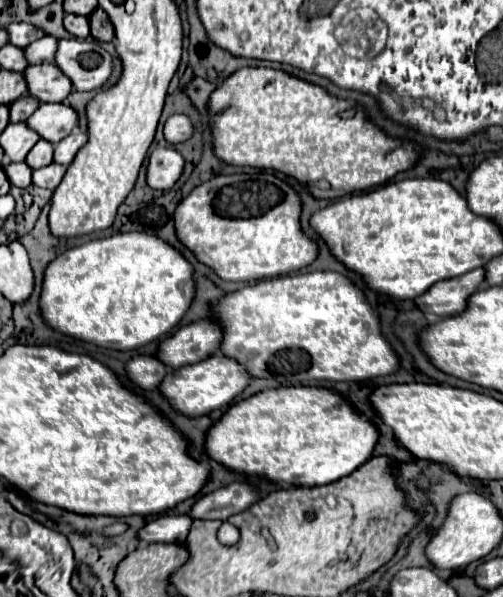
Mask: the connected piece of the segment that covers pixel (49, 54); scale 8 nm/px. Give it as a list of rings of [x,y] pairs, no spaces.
[[[45,35],[43,39],[31,43],[25,47],[25,55],[29,65],[37,65],[37,63],[47,63],[47,61],[55,61],[55,53],[57,53],[57,43],[59,39],[53,35]]]

